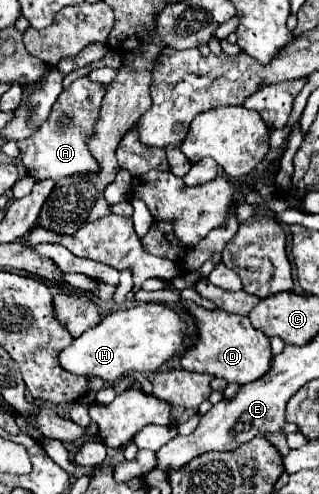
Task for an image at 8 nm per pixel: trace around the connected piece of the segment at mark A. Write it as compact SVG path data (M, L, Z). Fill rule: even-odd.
M87 78L75 80L69 90L63 90L59 94L57 102L53 104L53 110L51 110L49 118L41 124L41 128L31 138L19 142L21 162L27 168L29 176L33 176L37 180L51 178L51 180L59 182L65 176L97 174L101 170L99 164L97 164L97 160L89 152L87 140L95 134L95 122L99 118L99 108L101 108L103 96L105 96L105 88L101 84L97 84L97 82L89 82ZM65 112L73 114L73 122L67 128L67 132L59 132L57 120Z

